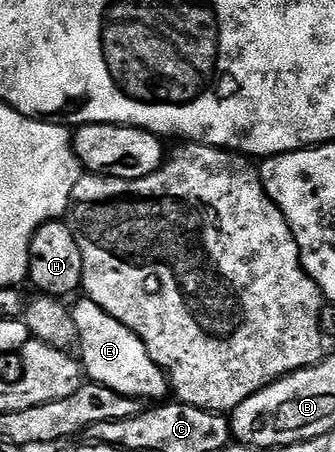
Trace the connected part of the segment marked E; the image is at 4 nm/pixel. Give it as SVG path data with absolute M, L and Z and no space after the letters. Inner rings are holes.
M81 299L71 306L72 318L78 327L78 357L89 382L110 387L127 397L139 397L145 403L160 403L169 396L168 376L150 359L142 339L118 319L106 315L98 303Z

